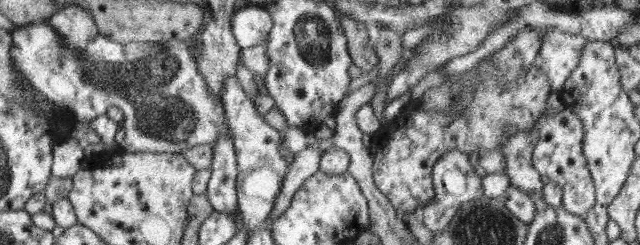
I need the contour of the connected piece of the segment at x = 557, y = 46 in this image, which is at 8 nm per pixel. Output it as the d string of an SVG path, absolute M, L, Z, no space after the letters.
M555 28L543 36L538 65L547 75L552 91L558 92L577 68L585 44L587 39L582 35L561 32Z

